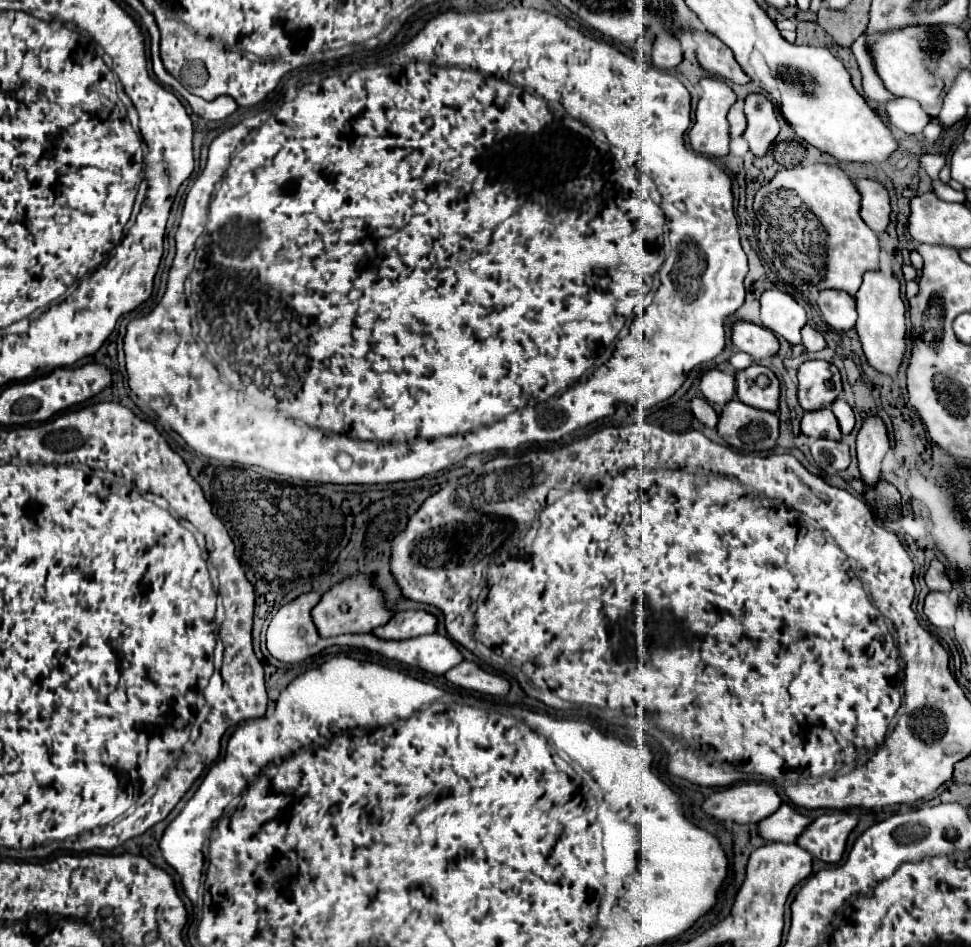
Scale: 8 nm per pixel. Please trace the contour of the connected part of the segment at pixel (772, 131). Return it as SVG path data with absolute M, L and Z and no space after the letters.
M752 94L744 100L744 114L748 120L744 140L756 158L768 154L772 142L780 132L780 124L774 114L772 102L762 94Z

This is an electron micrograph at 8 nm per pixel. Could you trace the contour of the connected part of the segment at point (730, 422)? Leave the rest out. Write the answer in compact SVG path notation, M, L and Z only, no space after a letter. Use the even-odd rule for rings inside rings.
M730 400L716 430L726 444L740 452L770 452L778 440L778 416Z

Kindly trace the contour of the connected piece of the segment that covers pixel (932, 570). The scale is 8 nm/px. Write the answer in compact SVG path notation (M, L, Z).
M932 560L930 562L930 568L926 570L924 580L926 580L930 590L942 590L942 592L950 592L952 590L952 580L948 578L946 564L940 562L940 560Z

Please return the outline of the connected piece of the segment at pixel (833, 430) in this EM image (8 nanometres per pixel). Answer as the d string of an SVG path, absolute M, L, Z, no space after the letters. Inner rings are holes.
M822 408L816 412L804 412L802 418L802 434L812 438L830 438L842 440L842 432L838 428L838 420L830 408Z

